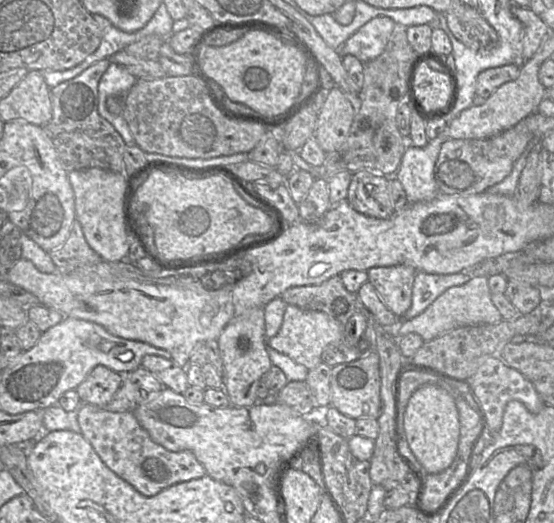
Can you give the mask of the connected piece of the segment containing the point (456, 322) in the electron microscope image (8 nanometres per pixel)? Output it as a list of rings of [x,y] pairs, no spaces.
[[[474,277],[460,286],[447,289],[421,314],[411,318],[400,320],[398,337],[408,333],[419,334],[424,342],[433,340],[455,328],[468,325],[496,324],[502,321],[502,317],[493,305],[491,293],[488,287],[488,277]]]

